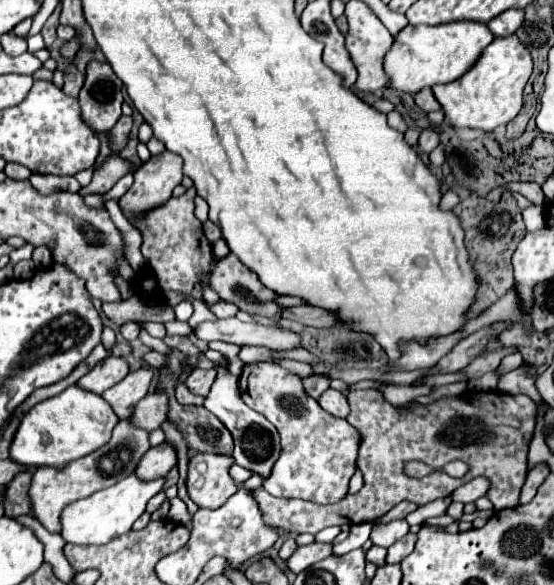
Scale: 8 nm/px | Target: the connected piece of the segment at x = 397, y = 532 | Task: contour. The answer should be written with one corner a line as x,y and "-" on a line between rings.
395,520
395,522
389,522
385,526
375,526
371,532
371,540
377,546
389,548
399,538
403,538
407,532
409,532
409,524
405,520

